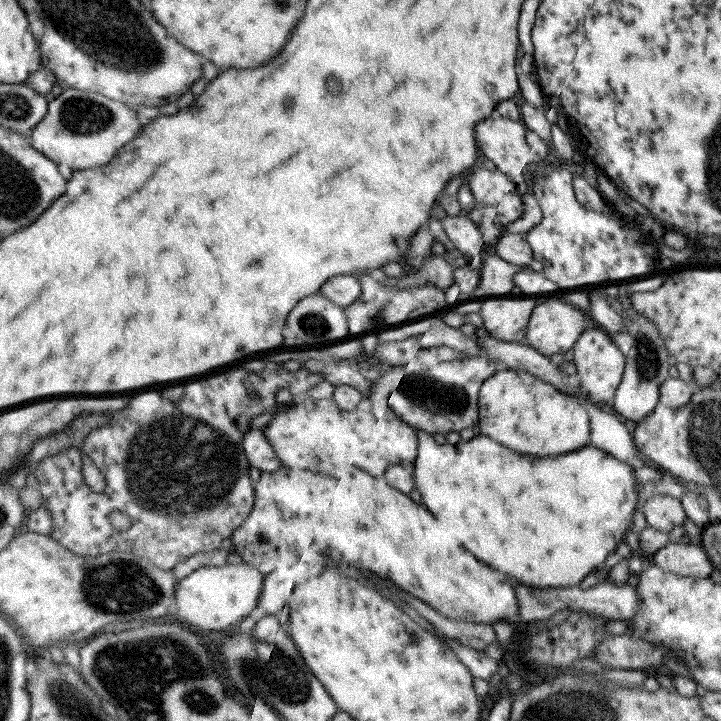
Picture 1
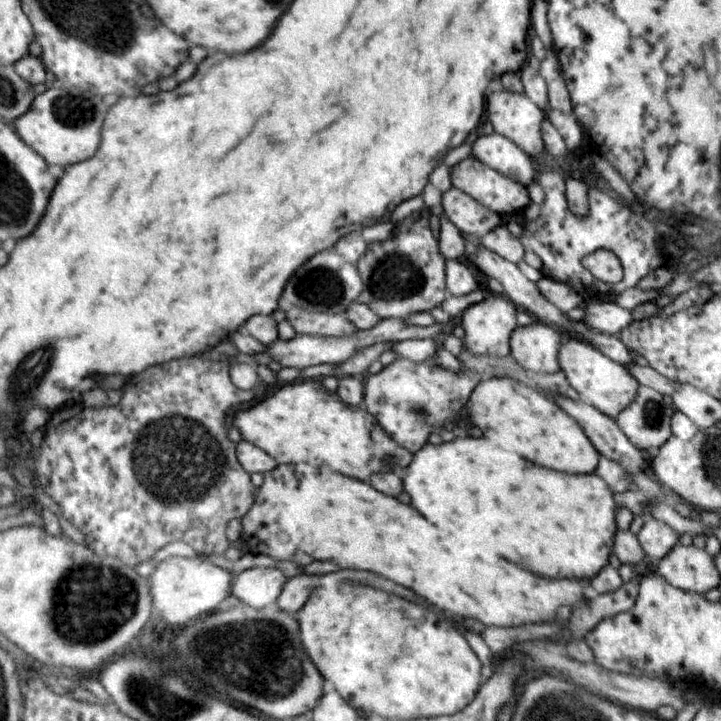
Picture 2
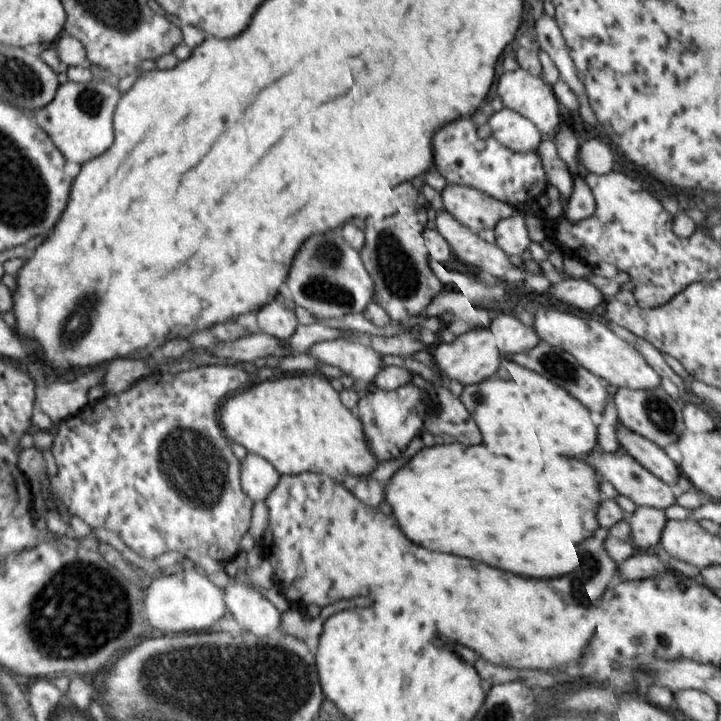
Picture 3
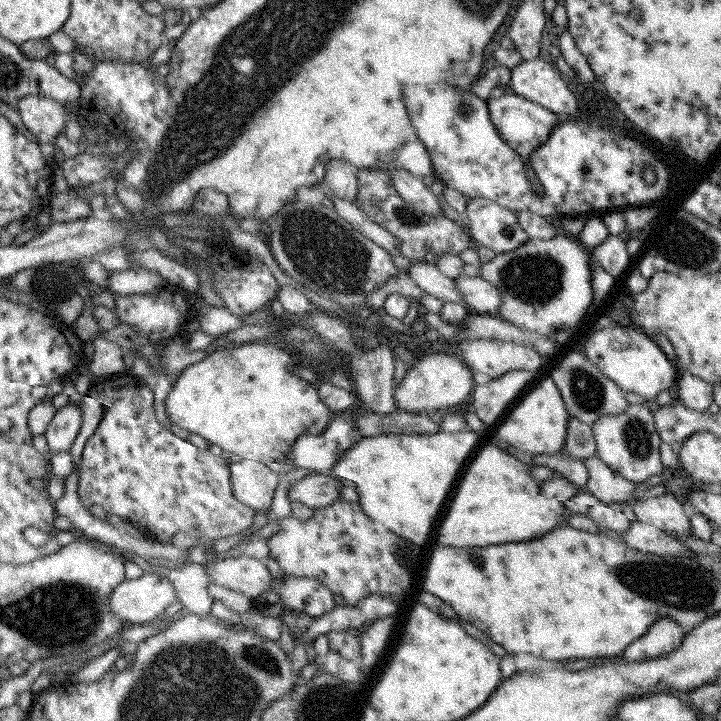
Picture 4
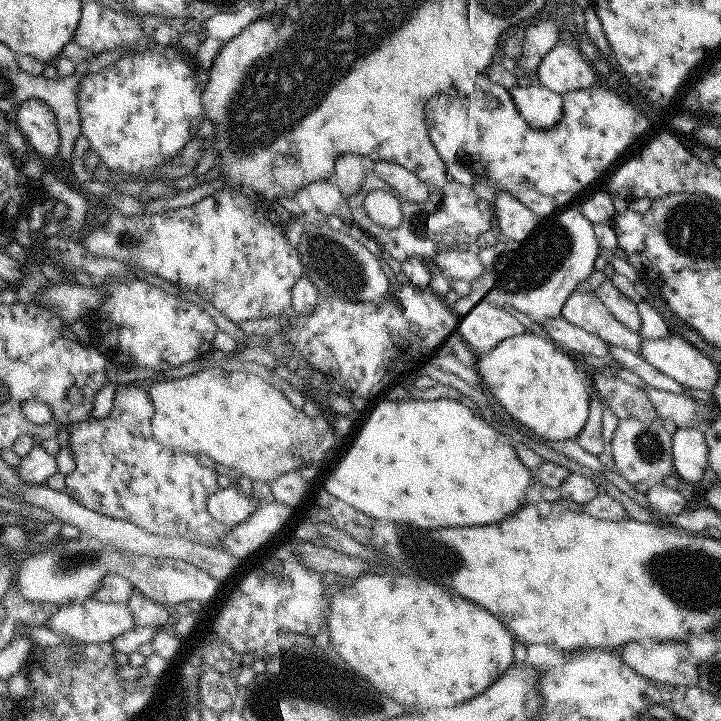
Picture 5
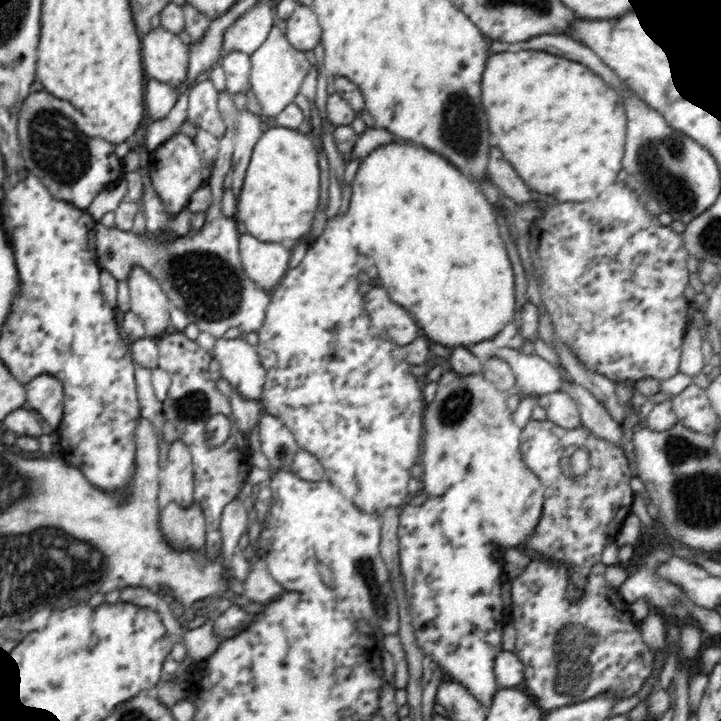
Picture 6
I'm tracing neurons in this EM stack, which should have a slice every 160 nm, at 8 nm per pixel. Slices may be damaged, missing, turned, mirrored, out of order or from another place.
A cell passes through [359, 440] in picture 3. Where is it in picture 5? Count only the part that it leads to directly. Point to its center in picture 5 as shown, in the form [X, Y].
[244, 424]

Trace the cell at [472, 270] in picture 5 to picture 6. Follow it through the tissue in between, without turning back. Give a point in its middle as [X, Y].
[237, 361]

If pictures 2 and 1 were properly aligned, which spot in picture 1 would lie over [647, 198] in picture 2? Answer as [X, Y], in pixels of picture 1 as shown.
[654, 195]

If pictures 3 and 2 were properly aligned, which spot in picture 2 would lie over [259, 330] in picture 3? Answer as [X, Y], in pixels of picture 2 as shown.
[244, 330]

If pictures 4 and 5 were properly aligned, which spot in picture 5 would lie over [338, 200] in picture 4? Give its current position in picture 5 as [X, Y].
[346, 217]

